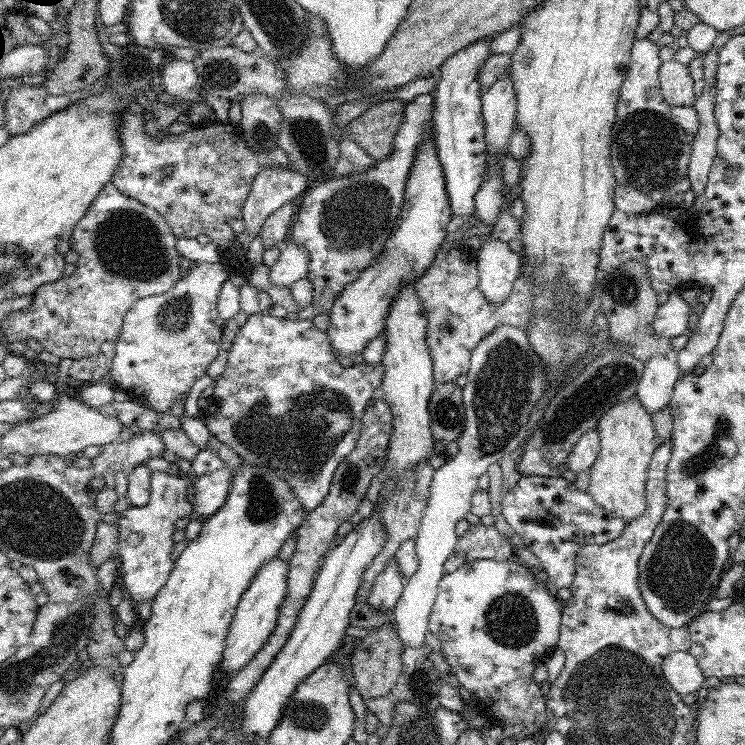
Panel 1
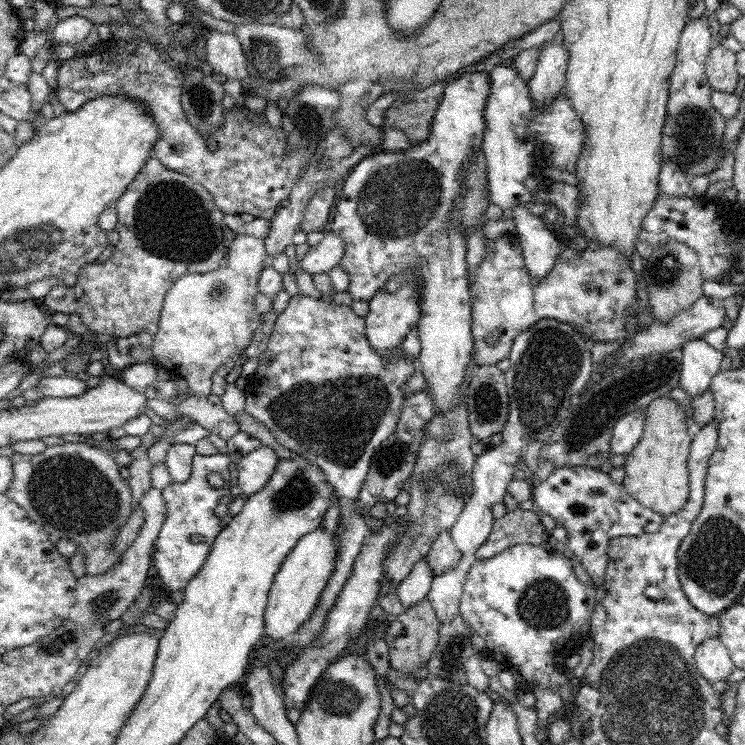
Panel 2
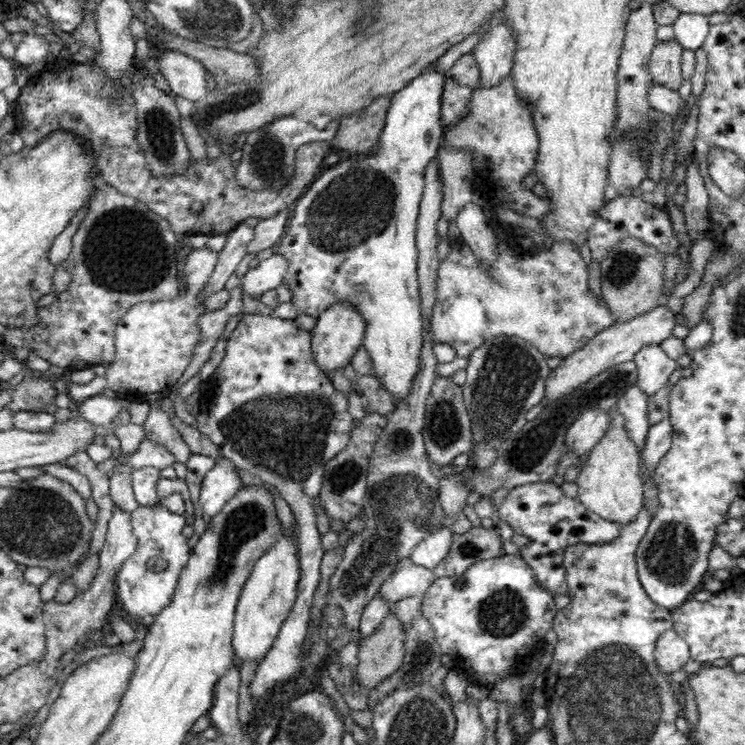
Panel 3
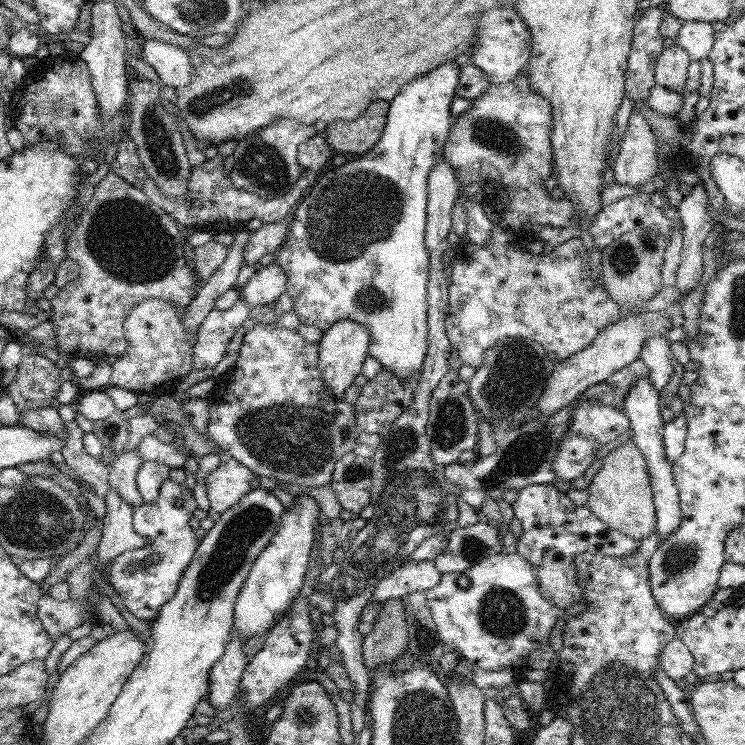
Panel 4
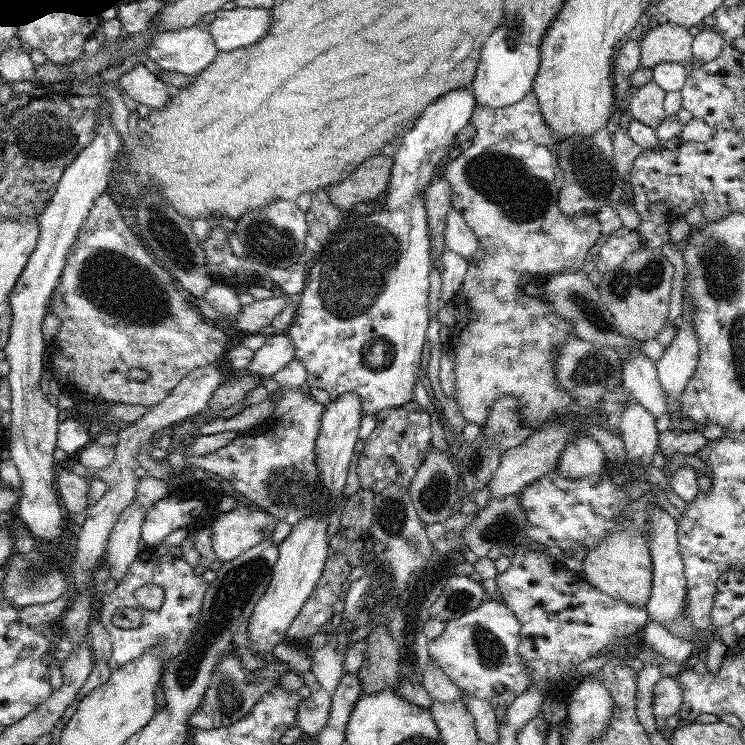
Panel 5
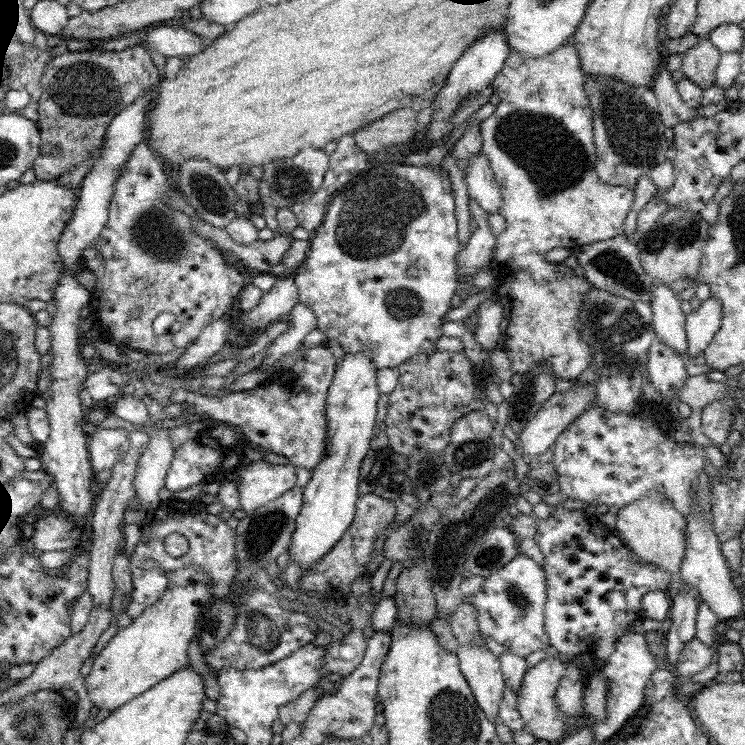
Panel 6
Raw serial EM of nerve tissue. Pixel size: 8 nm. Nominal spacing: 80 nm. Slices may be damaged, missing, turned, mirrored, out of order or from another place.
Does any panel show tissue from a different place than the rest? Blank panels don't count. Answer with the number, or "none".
none

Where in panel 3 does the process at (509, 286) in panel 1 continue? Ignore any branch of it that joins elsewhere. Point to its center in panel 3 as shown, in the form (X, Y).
(471, 225)

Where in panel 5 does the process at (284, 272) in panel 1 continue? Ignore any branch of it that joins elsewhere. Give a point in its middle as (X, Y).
(278, 352)

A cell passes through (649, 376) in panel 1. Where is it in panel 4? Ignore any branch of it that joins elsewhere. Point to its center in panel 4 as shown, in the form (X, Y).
(658, 354)

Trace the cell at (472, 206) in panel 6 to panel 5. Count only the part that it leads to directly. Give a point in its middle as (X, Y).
(452, 277)

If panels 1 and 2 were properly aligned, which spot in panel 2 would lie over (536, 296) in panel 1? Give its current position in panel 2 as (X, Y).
(578, 284)

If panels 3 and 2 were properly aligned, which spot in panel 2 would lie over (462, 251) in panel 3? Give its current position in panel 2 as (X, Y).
(513, 242)

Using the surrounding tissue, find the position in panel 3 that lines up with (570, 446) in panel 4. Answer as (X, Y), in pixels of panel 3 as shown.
(562, 446)

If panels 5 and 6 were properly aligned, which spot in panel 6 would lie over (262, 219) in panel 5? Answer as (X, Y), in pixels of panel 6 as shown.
(289, 156)

